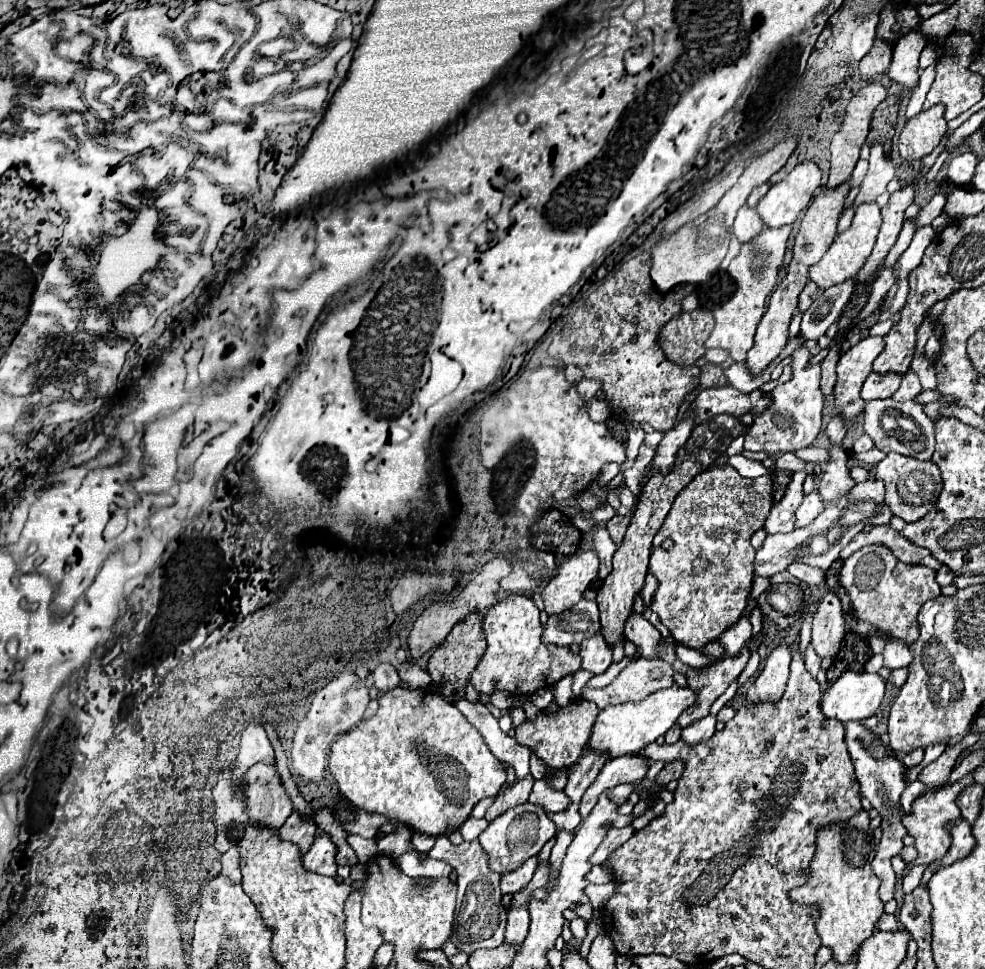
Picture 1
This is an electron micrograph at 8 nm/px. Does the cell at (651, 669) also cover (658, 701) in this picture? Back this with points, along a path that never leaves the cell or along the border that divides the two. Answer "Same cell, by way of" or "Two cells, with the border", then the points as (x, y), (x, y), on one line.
Two cells, with the border (600, 709), (625, 702), (640, 702), (653, 694), (653, 692), (658, 692), (663, 688), (670, 688), (673, 684), (676, 684)

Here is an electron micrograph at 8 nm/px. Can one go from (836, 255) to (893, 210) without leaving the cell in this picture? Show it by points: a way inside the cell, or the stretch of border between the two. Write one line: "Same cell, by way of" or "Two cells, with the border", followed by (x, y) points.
Two cells, with the border (856, 279), (859, 272), (865, 267), (865, 262), (867, 262), (875, 247), (883, 221), (881, 209)

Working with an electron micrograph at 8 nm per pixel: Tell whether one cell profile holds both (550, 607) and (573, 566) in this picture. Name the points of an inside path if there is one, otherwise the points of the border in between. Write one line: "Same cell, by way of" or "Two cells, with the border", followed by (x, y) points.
Same cell, by way of (563, 592)

